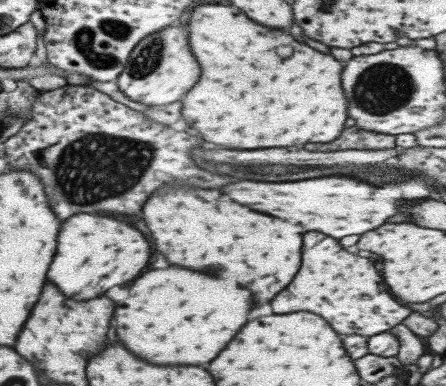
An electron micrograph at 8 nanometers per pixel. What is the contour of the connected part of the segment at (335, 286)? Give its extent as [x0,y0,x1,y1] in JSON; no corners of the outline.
[272,232,413,338]

